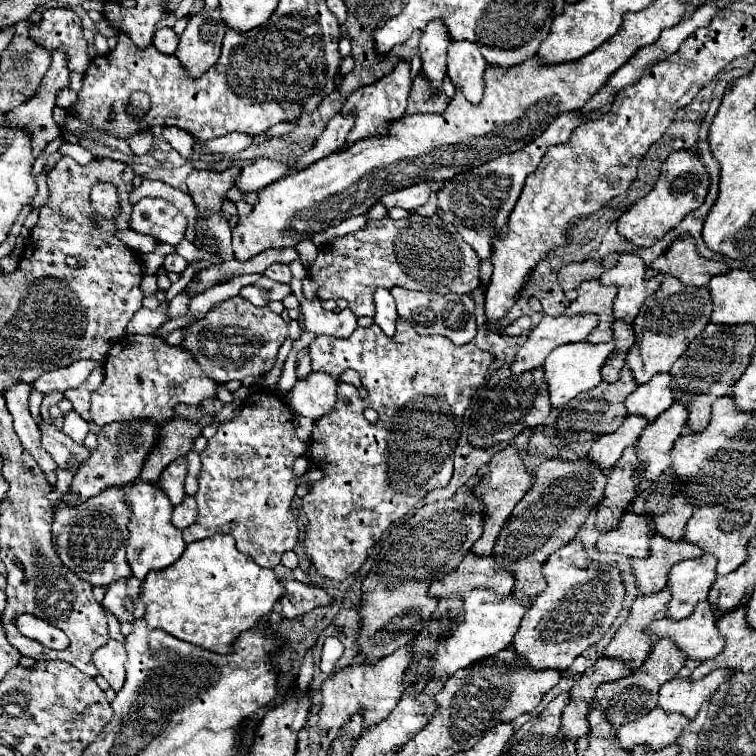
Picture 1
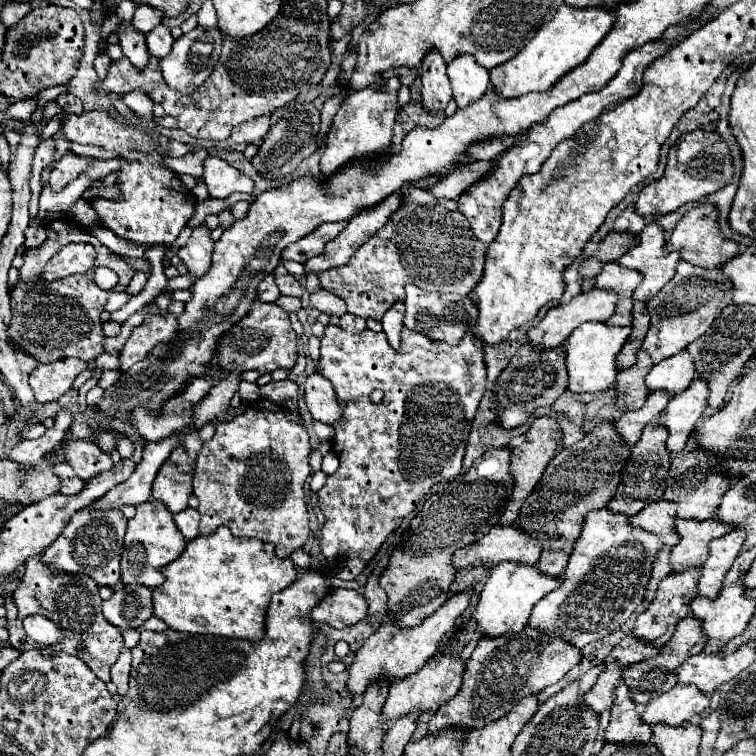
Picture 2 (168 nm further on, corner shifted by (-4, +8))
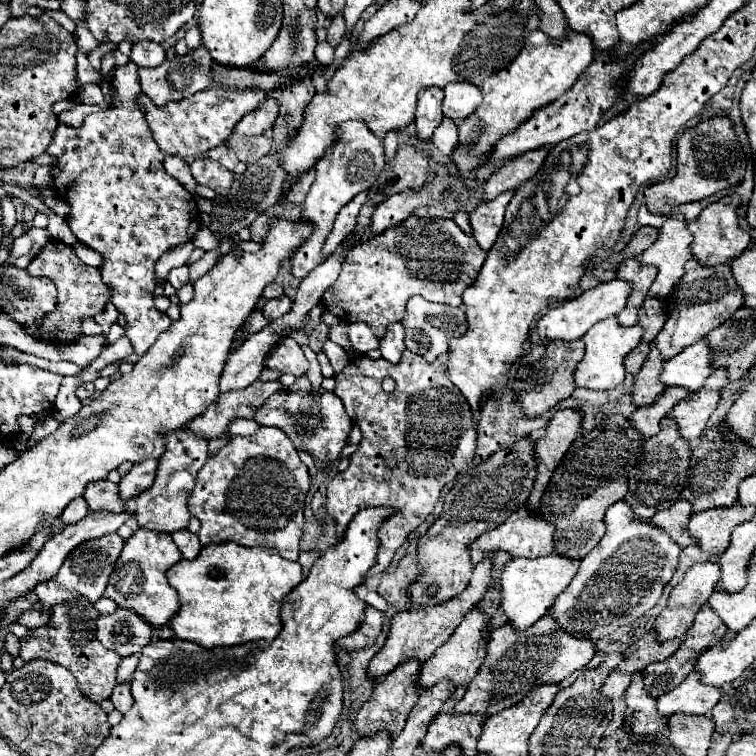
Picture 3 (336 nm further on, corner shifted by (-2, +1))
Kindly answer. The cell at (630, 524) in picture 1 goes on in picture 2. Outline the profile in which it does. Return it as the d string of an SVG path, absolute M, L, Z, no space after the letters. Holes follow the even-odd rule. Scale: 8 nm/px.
M657 501L645 505L635 517L631 517L631 523L647 529L653 535L659 535L663 545L673 547L679 541L675 533L675 519L677 519L675 513L677 513L677 503Z

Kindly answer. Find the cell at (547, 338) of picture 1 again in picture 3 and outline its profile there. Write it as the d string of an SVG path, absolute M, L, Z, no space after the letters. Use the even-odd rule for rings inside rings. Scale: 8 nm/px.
M611 280L611 282L601 282L599 286L583 292L581 296L573 298L573 300L565 300L559 306L551 308L539 322L537 322L537 336L539 338L547 338L547 340L563 340L563 342L571 342L581 338L595 322L605 320L609 316L619 314L625 304L627 304L627 296L631 292L631 286L627 282L621 280Z

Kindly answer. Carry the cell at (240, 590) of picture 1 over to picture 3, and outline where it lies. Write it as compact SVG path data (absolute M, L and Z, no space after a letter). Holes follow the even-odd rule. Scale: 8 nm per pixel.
M233 542L225 544L211 544L203 546L199 556L195 560L181 560L175 566L167 570L169 584L179 594L179 610L169 620L169 628L173 634L181 640L197 642L199 646L237 646L245 642L265 640L271 642L279 630L281 630L281 618L279 618L279 606L281 598L285 598L287 592L291 592L301 580L301 564L289 562L279 556L277 550L269 548L247 548Z

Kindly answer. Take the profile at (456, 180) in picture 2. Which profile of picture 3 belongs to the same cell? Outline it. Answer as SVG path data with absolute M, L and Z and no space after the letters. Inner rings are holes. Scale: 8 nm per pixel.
M539 148L539 150L531 150L531 152L525 152L517 158L507 160L483 184L483 200L493 200L509 188L513 188L513 190L519 188L521 182L525 182L525 180L529 180L531 176L537 174L537 170L543 164L547 152L549 152L547 148Z

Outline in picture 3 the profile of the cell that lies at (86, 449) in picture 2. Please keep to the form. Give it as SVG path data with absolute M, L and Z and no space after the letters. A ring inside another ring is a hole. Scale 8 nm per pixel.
M111 480L89 482L83 498L87 500L89 510L109 510L109 512L125 510L125 502L119 498L119 488Z

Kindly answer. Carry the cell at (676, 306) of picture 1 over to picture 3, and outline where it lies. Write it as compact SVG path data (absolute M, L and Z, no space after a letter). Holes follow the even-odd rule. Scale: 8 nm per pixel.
M691 258L685 264L685 276L681 278L681 284L673 292L681 292L681 304L667 312L665 326L661 334L657 334L657 338L653 340L653 346L661 352L663 360L677 356L683 348L701 340L709 330L721 326L725 320L733 316L737 308L743 306L743 292L741 288L737 288L737 282L729 272L729 264L705 268Z

